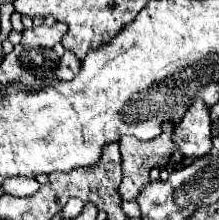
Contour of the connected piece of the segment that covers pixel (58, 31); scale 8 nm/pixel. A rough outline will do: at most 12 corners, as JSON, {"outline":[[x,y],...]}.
{"outline":[[64,23],[38,25],[22,43],[52,49],[68,31]]}

